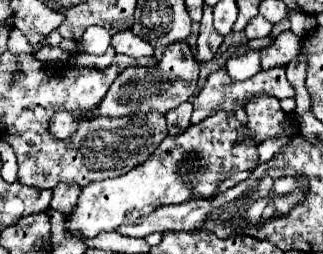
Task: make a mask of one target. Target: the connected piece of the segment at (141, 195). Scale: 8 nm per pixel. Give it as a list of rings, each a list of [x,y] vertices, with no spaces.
[[[219,112],[205,118],[199,124],[191,124],[177,136],[167,136],[157,150],[143,164],[135,166],[123,176],[89,182],[75,212],[71,212],[67,230],[81,232],[89,238],[99,232],[115,232],[123,224],[131,224],[141,216],[155,212],[161,206],[183,204],[197,198],[209,198],[217,192],[217,186],[229,176],[241,170],[253,170],[257,166],[255,144],[245,140],[243,124],[235,114]]]

